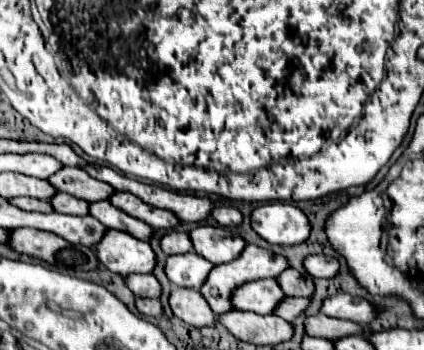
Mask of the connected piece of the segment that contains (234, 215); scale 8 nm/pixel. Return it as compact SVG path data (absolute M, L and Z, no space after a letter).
M215 206L209 212L209 218L213 218L219 226L239 226L241 224L241 212L233 206Z

